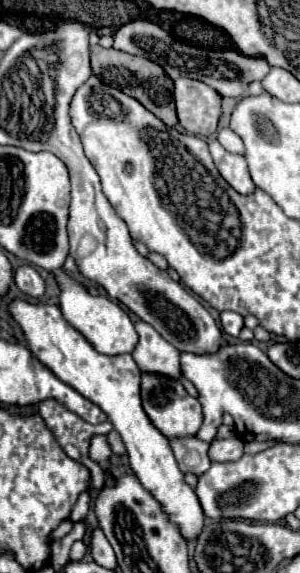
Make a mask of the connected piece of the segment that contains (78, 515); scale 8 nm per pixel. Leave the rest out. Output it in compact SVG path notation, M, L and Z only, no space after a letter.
M84 491L84 493L78 497L78 501L76 501L74 509L72 509L70 519L72 519L72 521L80 521L80 519L84 519L86 513L90 511L90 507L92 507L92 495L90 495L88 491Z

